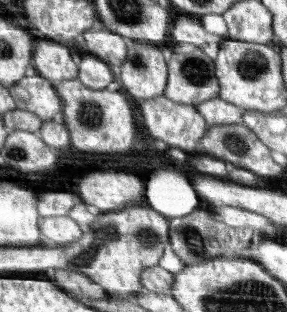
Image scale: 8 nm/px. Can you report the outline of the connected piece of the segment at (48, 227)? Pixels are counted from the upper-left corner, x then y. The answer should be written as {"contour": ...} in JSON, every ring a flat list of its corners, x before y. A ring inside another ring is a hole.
{"contour":[[49,217,41,218,40,229,45,233,43,245,57,247,70,244,83,238,83,231,71,217]]}

